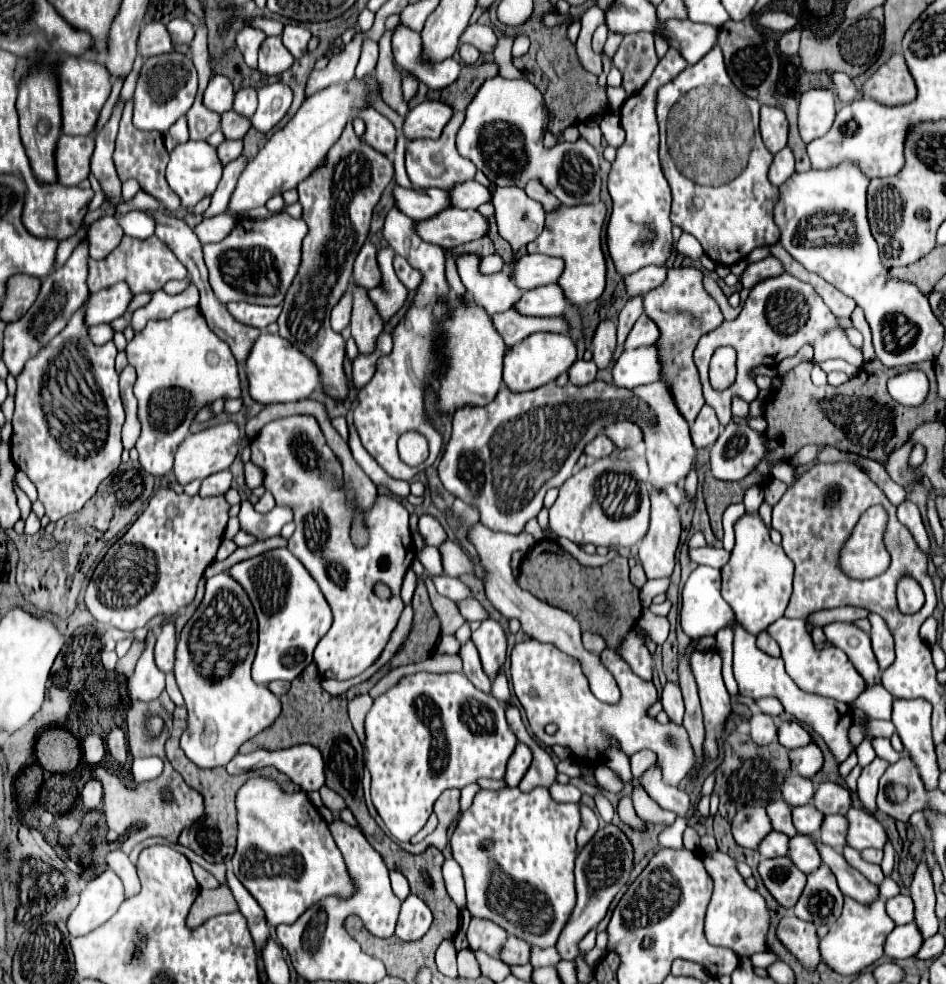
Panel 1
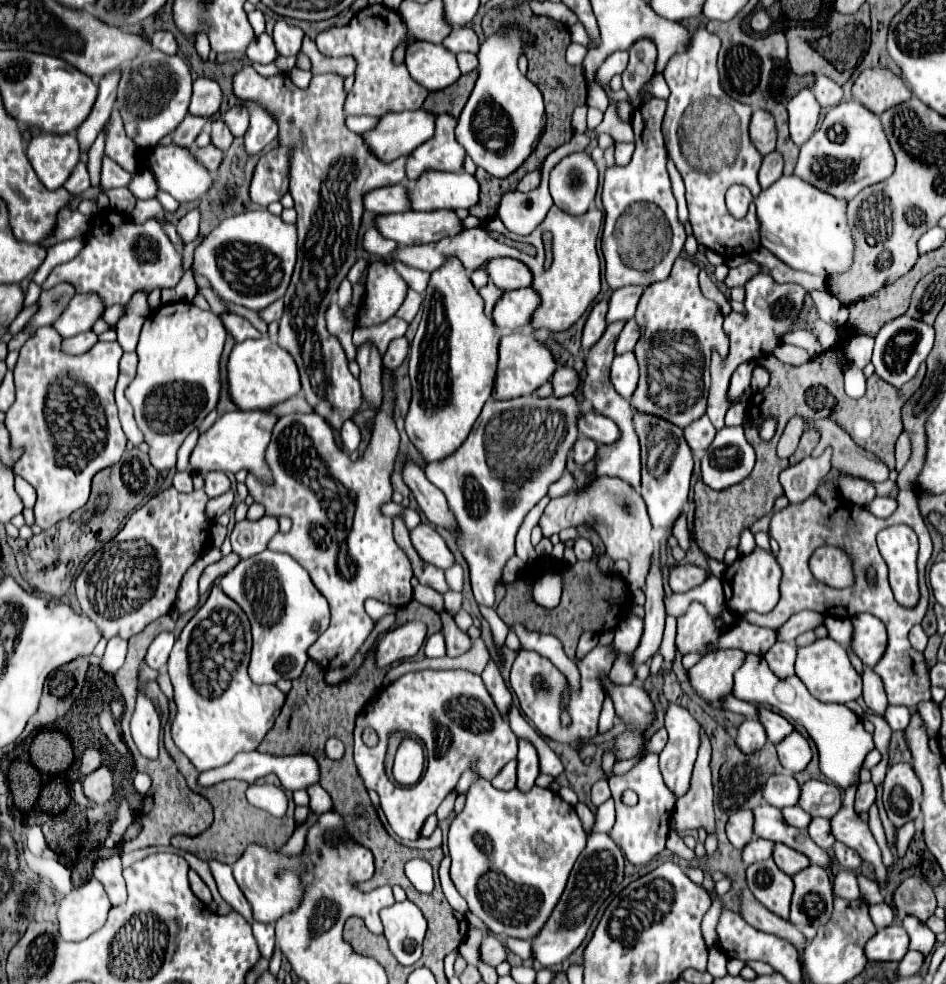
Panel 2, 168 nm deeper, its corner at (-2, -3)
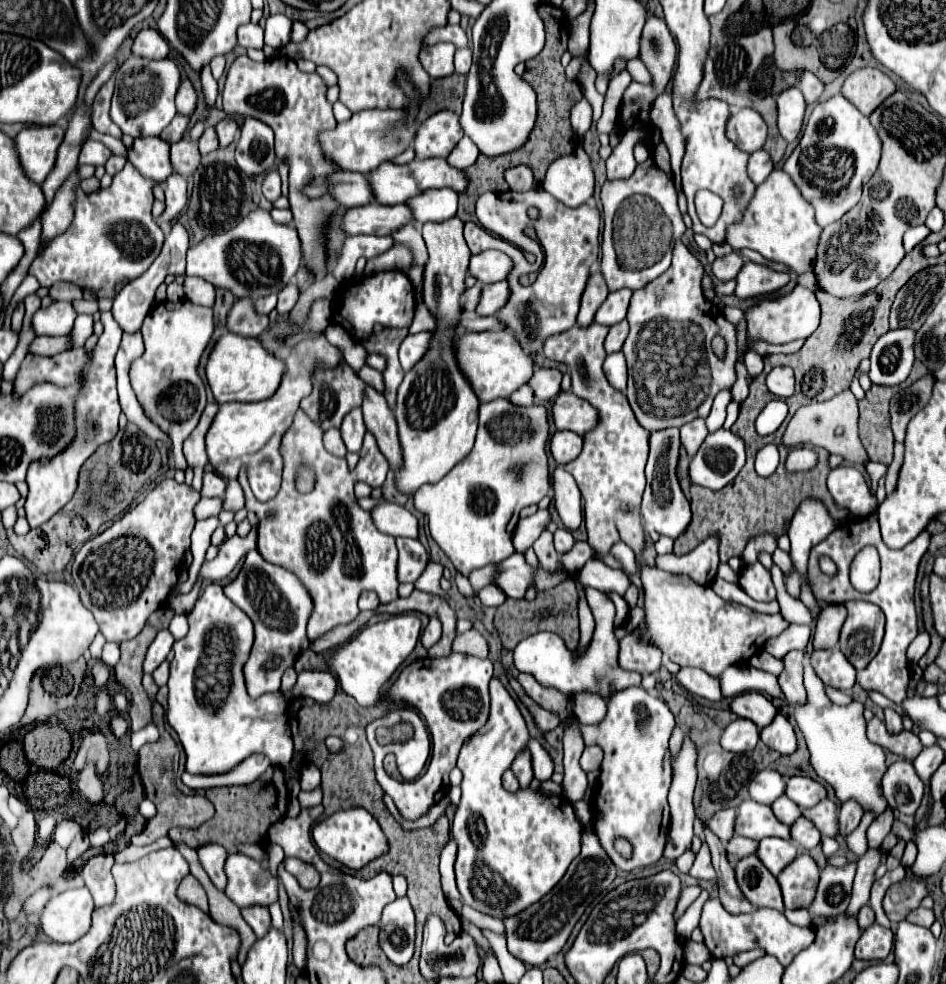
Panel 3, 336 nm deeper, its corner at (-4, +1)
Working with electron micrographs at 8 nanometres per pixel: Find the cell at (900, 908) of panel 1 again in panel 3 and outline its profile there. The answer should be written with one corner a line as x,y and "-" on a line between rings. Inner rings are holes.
862,906
856,918
858,918
858,926
860,926
860,930
866,930
868,926
874,924
874,912
872,912
870,906

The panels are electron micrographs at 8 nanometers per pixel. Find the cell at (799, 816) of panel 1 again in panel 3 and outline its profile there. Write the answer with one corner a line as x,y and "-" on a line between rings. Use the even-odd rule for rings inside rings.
778,798
778,800
774,800
772,802
772,812
774,812
774,816
780,820
780,822
784,822
786,826
790,826
790,824
794,824
796,822
796,818
800,818
802,816
802,812
800,812
800,808
798,806
794,806
794,802
790,802
790,798

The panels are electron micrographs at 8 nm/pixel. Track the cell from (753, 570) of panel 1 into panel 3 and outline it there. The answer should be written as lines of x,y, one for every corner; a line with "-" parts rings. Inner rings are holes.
748,564
740,572
740,588
758,602
772,602
776,598
776,590
770,578
770,572
760,564

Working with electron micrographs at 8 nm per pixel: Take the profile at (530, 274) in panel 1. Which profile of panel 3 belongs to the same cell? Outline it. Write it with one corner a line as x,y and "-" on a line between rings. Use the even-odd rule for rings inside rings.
486,250
470,256
468,274
472,274
482,284
490,284
504,280
510,272
510,266
512,262
506,254
502,254
500,250

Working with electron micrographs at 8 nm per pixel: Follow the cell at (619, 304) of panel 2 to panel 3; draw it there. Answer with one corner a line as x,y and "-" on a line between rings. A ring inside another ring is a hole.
632,290
610,292
608,298
602,302
602,306
596,310
594,322
602,326
614,326
616,322
622,322
626,318
630,296
632,296

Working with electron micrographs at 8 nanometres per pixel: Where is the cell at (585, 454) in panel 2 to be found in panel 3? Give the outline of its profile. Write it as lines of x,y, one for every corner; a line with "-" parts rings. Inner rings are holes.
554,432
550,436
550,454
558,464
566,464
574,460
582,452
582,436
572,432

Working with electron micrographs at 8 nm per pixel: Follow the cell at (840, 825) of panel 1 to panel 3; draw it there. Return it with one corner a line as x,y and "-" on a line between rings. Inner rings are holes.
798,818
792,826
790,826
790,840
794,844
798,844
800,848
806,848
806,850
812,850
814,846
820,844
820,832
814,830
814,824
812,822
806,822
806,818

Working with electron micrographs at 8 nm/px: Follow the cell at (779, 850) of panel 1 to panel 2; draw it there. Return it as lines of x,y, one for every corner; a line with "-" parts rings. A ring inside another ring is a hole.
754,838
742,852
742,860
746,866
754,864
754,862
762,862
762,860
768,860
772,858
772,852
774,852
774,842
770,840
764,840
764,838

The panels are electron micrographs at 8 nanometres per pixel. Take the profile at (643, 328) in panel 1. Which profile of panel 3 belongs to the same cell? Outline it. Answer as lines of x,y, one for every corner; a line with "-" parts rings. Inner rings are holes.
622,320
622,322
618,322
618,324
614,324
610,328
610,332
608,332
606,340
604,340
604,350
608,354
618,352
622,348
622,342
624,340
626,340
626,320

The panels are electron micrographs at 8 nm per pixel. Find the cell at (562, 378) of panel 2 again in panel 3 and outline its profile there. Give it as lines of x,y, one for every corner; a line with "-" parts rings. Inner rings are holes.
538,368
528,380
528,386
532,388
536,400
552,400
560,392
560,380
562,380
562,374
558,370

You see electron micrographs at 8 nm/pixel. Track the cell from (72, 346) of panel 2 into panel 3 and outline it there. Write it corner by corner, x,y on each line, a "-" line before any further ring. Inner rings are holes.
36,336
28,346
28,352
38,356
52,356
52,354
64,352
66,344
68,344
66,336

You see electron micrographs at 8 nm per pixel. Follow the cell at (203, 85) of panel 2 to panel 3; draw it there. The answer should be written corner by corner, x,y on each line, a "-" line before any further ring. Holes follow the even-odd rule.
182,76
182,80
180,80
174,102
176,102
178,114
184,114
184,116
192,114
192,110
196,106
196,92
194,92
194,88
192,88
192,84
190,84
190,80
186,76

